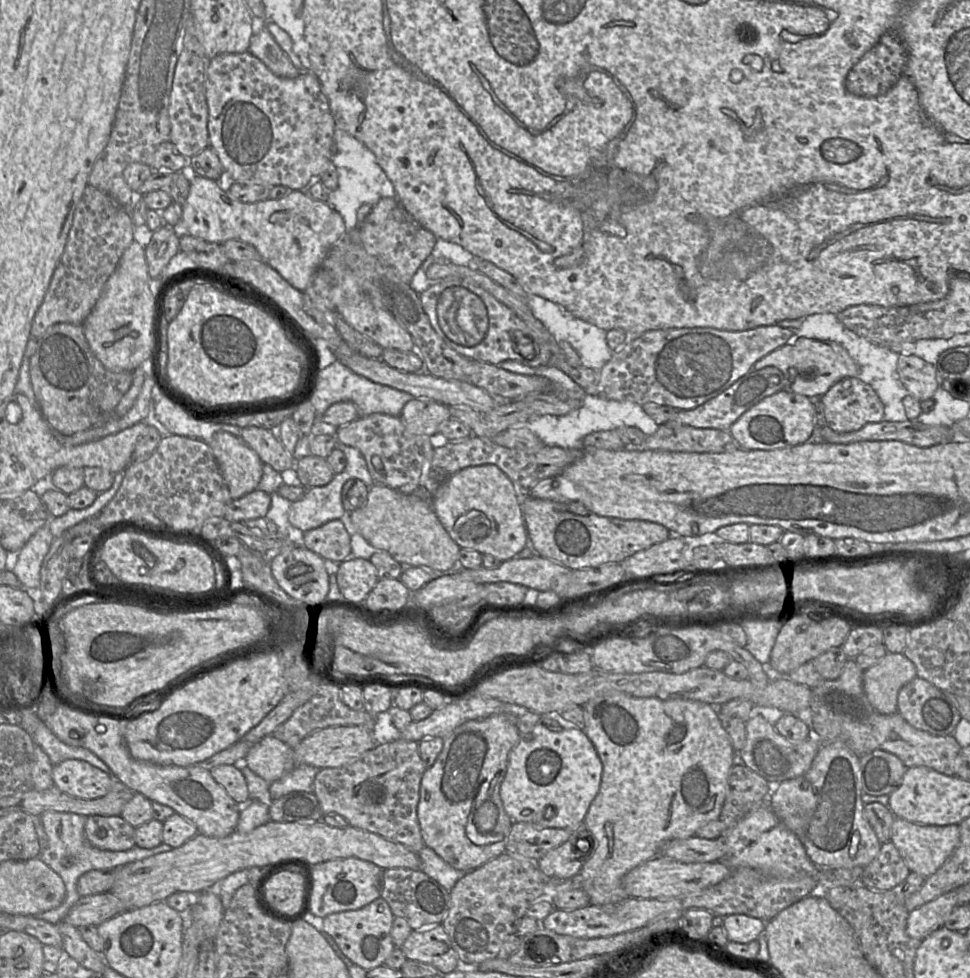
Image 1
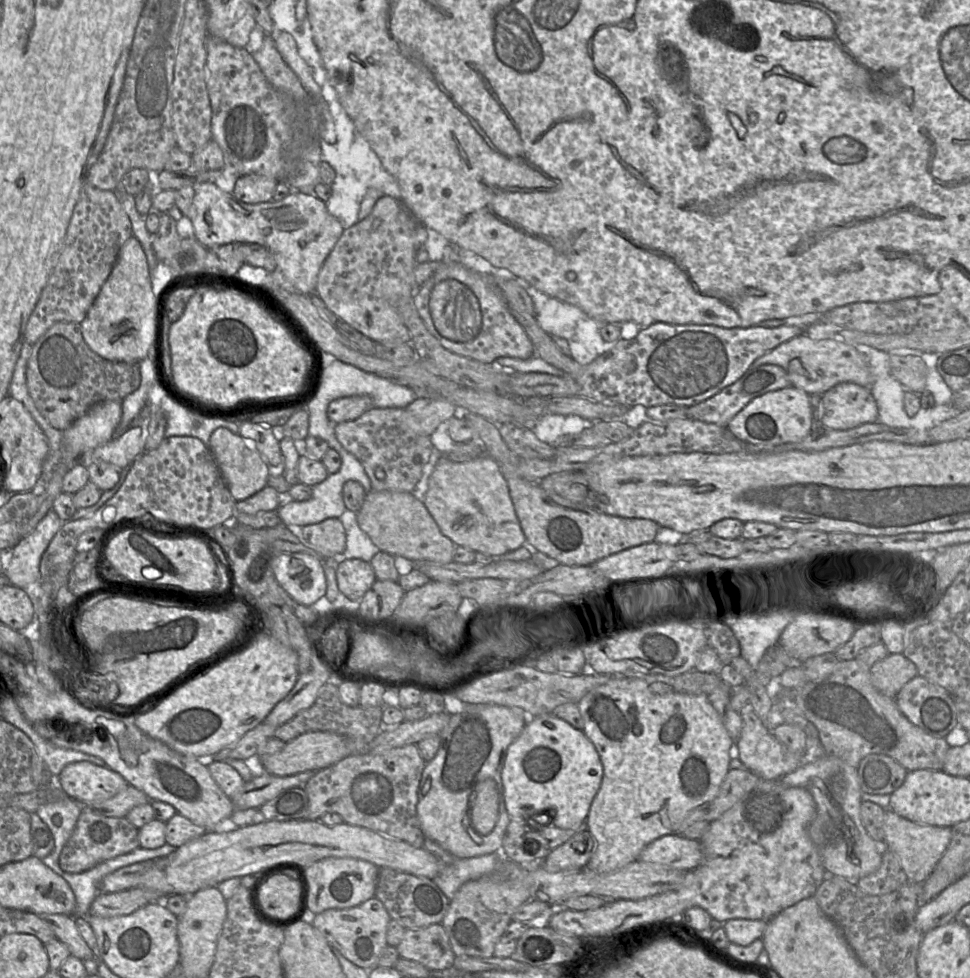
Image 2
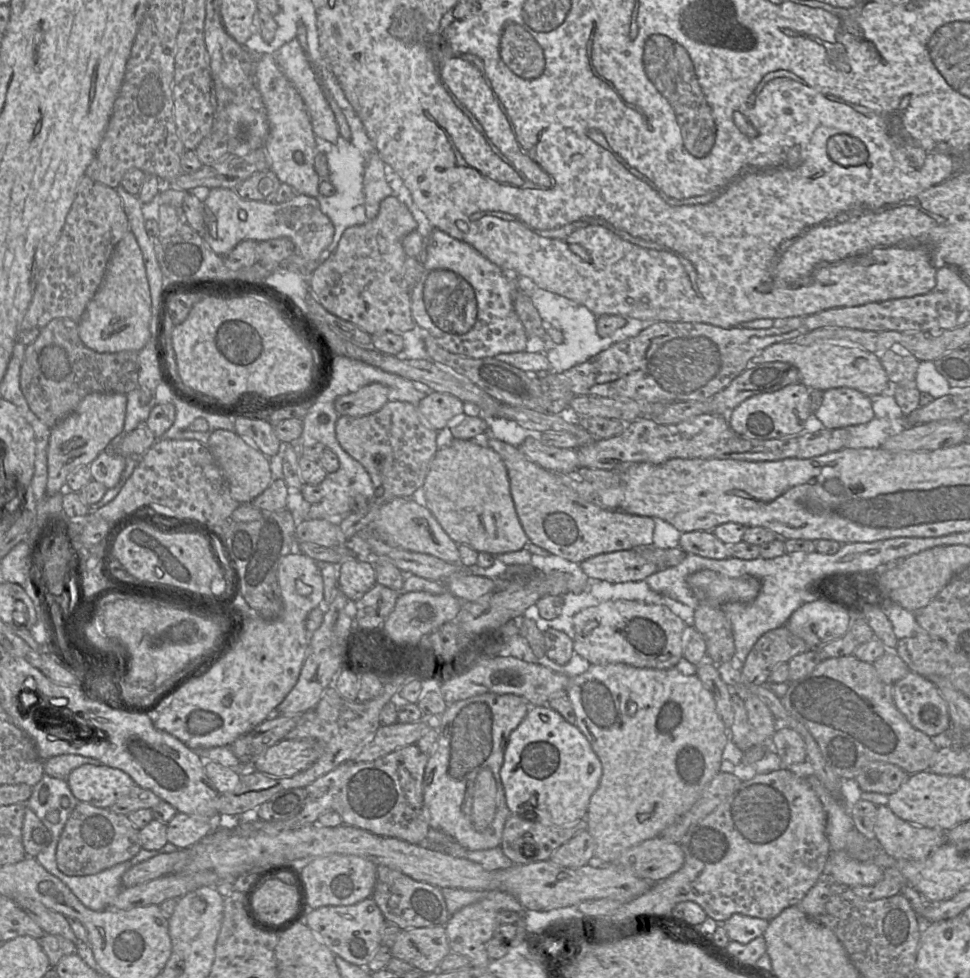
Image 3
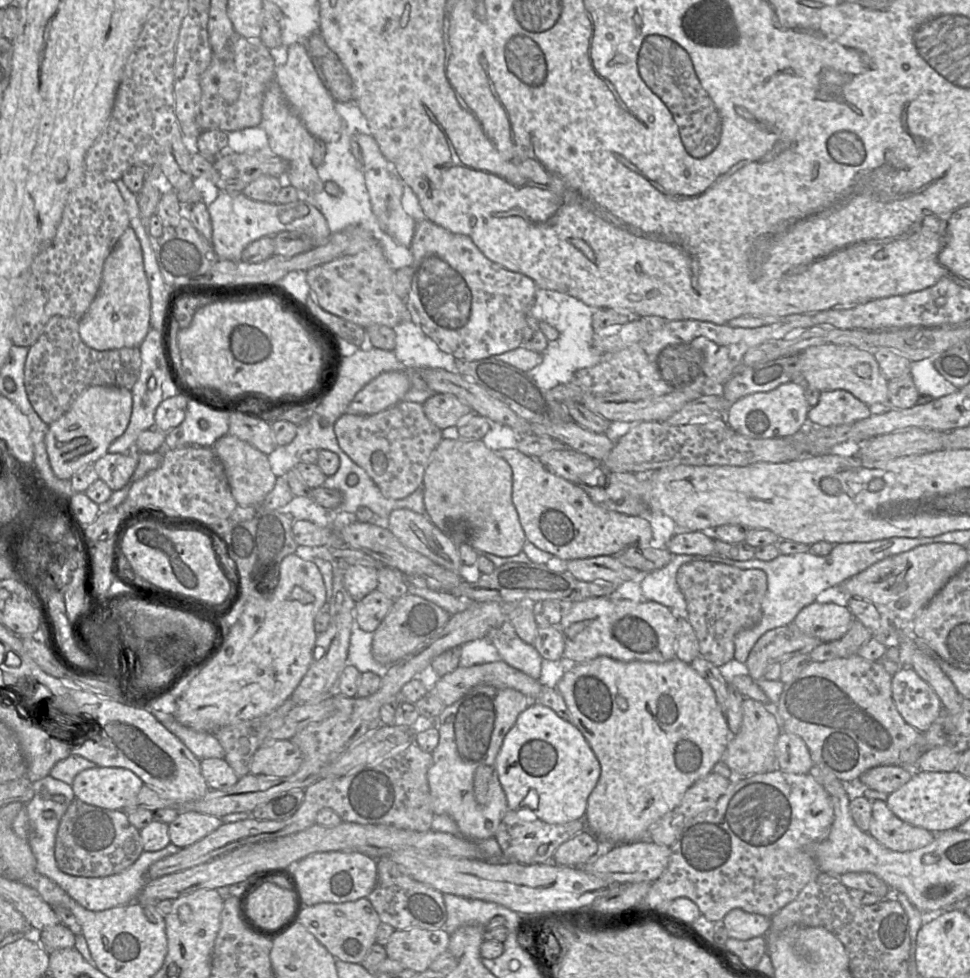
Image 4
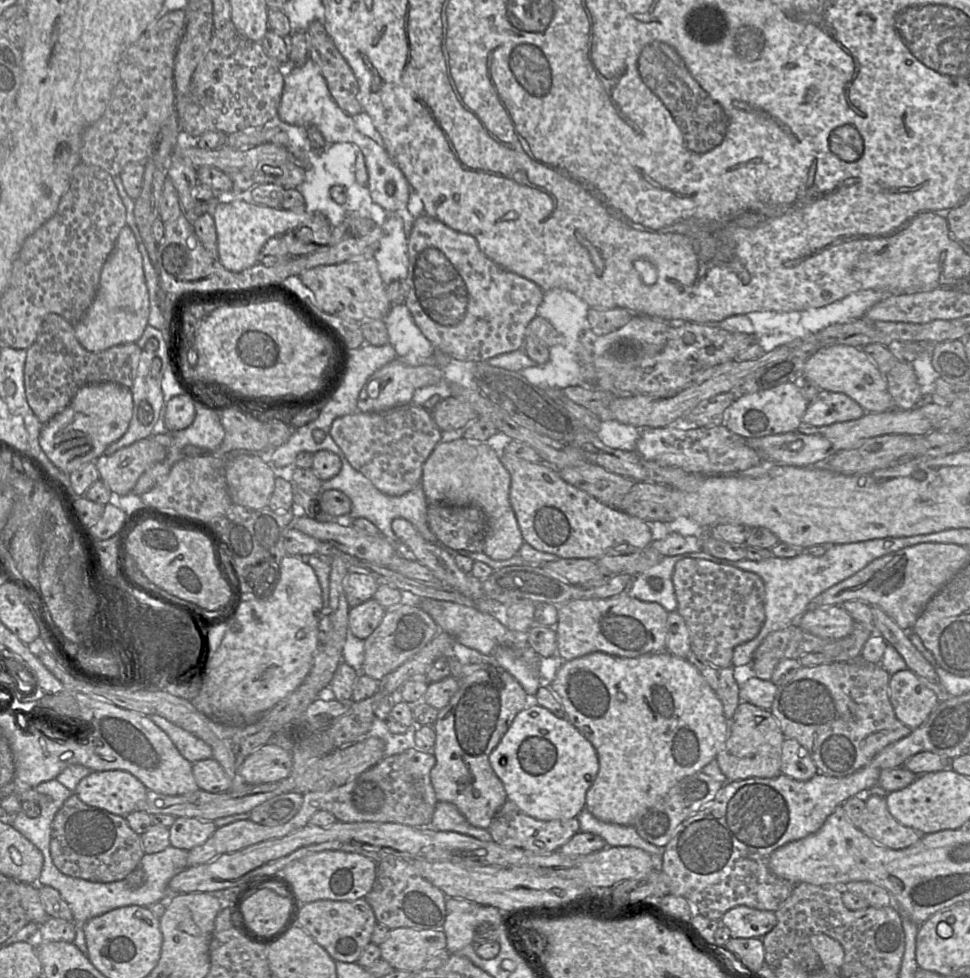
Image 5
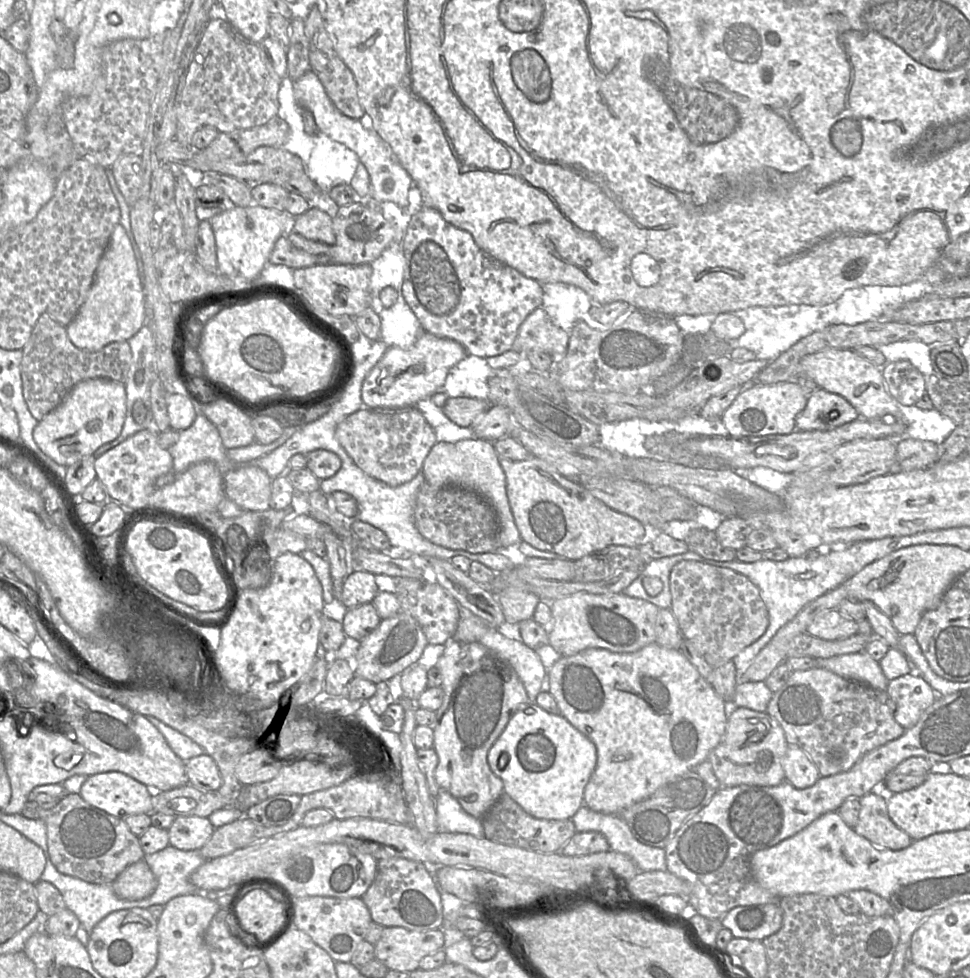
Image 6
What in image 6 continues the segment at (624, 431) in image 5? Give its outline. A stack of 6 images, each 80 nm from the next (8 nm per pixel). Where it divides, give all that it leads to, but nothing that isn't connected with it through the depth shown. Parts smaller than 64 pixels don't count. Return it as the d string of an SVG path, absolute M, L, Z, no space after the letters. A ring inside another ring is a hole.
M631 418L598 426L600 445L609 451L617 451L626 457L655 458L645 448L649 436L664 436L670 422Z

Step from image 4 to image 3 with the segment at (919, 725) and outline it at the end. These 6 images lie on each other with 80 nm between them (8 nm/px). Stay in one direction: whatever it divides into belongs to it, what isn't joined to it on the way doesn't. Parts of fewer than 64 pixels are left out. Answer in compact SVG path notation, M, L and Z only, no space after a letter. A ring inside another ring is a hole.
M910 671L895 682L893 699L908 722L929 737L939 736L952 726L945 699L924 676Z

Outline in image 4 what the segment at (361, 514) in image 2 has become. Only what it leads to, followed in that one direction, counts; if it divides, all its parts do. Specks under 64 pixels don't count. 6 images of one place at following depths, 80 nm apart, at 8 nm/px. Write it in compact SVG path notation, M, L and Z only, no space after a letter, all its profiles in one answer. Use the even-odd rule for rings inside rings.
M405 508L393 510L388 517L387 528L408 549L460 574L458 546L450 536L450 531L439 529L430 521L428 514L419 514Z

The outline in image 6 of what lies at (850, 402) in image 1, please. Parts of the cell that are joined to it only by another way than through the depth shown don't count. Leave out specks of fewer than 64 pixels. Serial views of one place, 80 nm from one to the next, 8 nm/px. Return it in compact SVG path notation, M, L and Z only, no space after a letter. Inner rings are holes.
M819 388L808 397L804 410L796 418L796 429L832 430L859 417L857 410L845 398ZM833 410L838 411L839 416L825 422L824 417L829 416Z

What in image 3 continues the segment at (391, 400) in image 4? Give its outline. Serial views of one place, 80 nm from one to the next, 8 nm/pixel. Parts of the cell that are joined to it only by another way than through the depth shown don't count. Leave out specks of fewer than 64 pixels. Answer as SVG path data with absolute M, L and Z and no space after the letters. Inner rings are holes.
M372 383L338 397L334 407L339 416L362 417L378 411L387 402L388 388L380 383Z

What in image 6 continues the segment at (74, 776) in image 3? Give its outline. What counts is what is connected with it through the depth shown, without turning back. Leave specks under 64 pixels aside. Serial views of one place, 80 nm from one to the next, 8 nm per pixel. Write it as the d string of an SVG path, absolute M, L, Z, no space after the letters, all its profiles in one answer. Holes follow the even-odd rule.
M121 772L89 776L79 795L91 806L122 820L131 815L152 813L149 789Z

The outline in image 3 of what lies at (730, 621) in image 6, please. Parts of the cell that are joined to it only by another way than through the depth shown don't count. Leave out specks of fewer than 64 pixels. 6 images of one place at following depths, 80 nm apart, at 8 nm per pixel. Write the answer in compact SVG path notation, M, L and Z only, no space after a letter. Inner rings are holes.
M711 570L694 572L686 578L686 582L698 600L693 627L705 640L706 660L715 665L730 662L735 655L735 645L731 625L722 611L722 605L729 602L752 602L759 594L761 582L750 575L730 578Z

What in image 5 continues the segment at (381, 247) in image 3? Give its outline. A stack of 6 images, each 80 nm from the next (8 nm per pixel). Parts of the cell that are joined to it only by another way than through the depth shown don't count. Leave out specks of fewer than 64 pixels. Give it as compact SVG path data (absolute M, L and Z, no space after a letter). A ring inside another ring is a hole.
M362 257L334 265L321 265L300 274L303 284L314 296L314 302L324 312L359 323L384 320L391 309L377 262L374 257Z

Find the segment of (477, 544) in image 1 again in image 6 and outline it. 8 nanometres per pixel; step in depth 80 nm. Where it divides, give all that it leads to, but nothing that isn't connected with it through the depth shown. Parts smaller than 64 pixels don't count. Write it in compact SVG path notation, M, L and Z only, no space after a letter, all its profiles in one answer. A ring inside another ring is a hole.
M465 439L456 443L437 442L429 451L422 465L422 472L425 479L431 486L449 486L455 485L472 490L485 499L494 509L499 523L499 548L496 552L509 556L510 552L518 549L521 537L516 527L506 492L506 476L500 465L494 442L483 439Z

